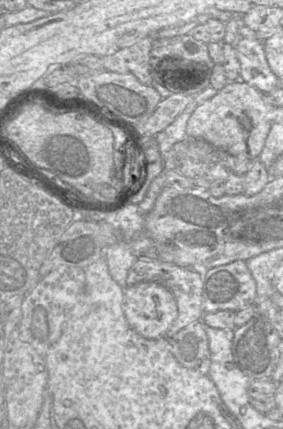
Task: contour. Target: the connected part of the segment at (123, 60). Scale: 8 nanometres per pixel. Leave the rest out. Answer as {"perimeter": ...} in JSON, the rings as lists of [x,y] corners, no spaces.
{"perimeter":[[[147,36],[135,44],[102,57],[104,70],[120,74],[131,73],[141,83],[151,86],[150,52],[154,37]]]}

